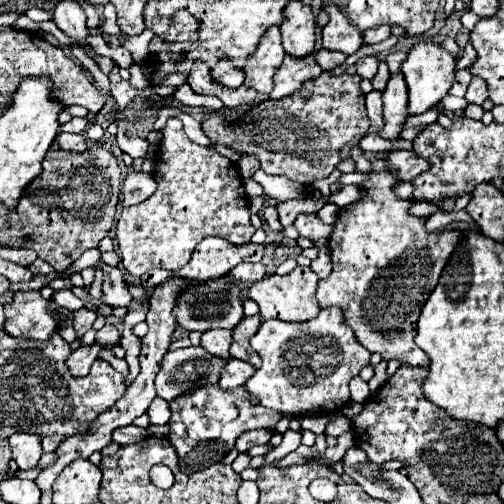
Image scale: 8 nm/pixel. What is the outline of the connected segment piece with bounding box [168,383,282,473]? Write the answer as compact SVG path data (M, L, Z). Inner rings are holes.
M218 383L196 387L192 391L186 391L184 395L178 395L174 401L170 401L170 411L172 417L168 421L168 439L178 453L178 465L182 473L196 473L212 463L222 461L222 457L232 451L236 439L242 433L252 429L274 431L276 423L282 417L280 411L272 411L268 407L262 407L260 403L254 405L246 387L226 391Z

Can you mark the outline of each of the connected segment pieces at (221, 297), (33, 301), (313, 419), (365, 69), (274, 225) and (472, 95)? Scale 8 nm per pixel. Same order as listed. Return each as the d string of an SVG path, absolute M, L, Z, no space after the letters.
M228 275L220 277L220 279L210 279L210 281L198 283L198 285L188 285L184 289L184 295L180 295L180 299L176 301L176 307L174 307L178 327L186 329L186 331L200 331L200 333L216 329L216 327L234 329L240 323L240 319L244 317L240 295L242 295L240 285L232 283L232 279L228 279Z
M18 291L14 299L4 305L6 333L14 337L46 341L58 329L50 315L50 301L42 299L40 291Z
M306 415L299 417L301 420L301 429L313 432L316 436L325 433L329 420L326 415Z
M362 57L358 63L356 63L356 67L358 67L358 75L362 77L362 79L372 79L374 75L376 75L376 71L378 71L378 59L376 57Z
M266 207L264 209L264 223L266 223L266 227L270 229L270 231L282 231L282 225L280 225L280 221L278 221L278 211L276 211L276 207Z
M472 79L470 85L468 85L468 91L466 91L466 101L468 103L476 103L476 105L482 105L484 99L488 97L488 87L484 83L484 79Z

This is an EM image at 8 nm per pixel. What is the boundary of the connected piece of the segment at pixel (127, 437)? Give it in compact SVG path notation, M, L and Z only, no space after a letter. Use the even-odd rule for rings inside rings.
M126 425L126 427L118 427L118 431L112 433L112 441L120 443L120 445L128 445L128 443L136 443L140 439L144 439L148 435L146 429L136 427L136 425Z

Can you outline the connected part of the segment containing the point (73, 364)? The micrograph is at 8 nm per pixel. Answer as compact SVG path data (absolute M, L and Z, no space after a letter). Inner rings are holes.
M92 343L92 345L84 345L84 347L78 347L76 351L72 351L72 355L68 357L68 367L72 371L72 375L76 377L84 377L88 375L92 363L98 359L98 355L106 351L104 345L98 345L98 343Z

